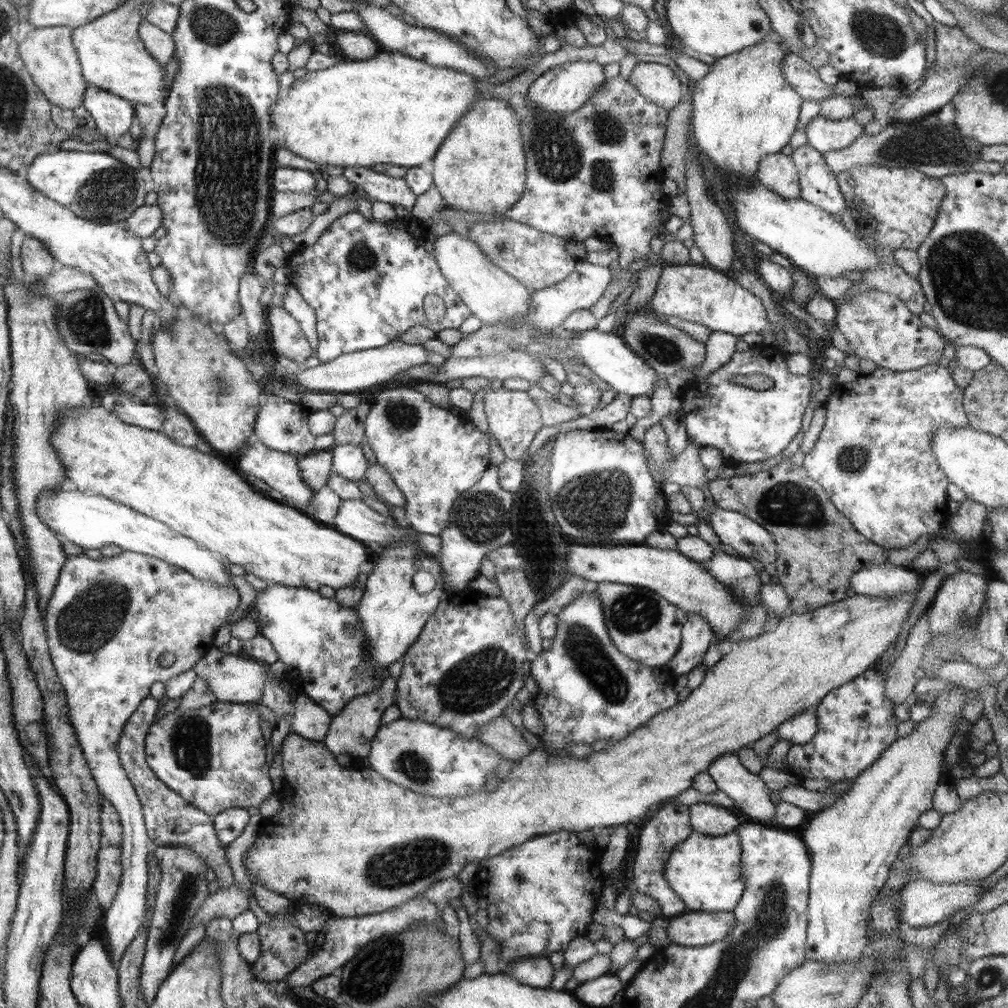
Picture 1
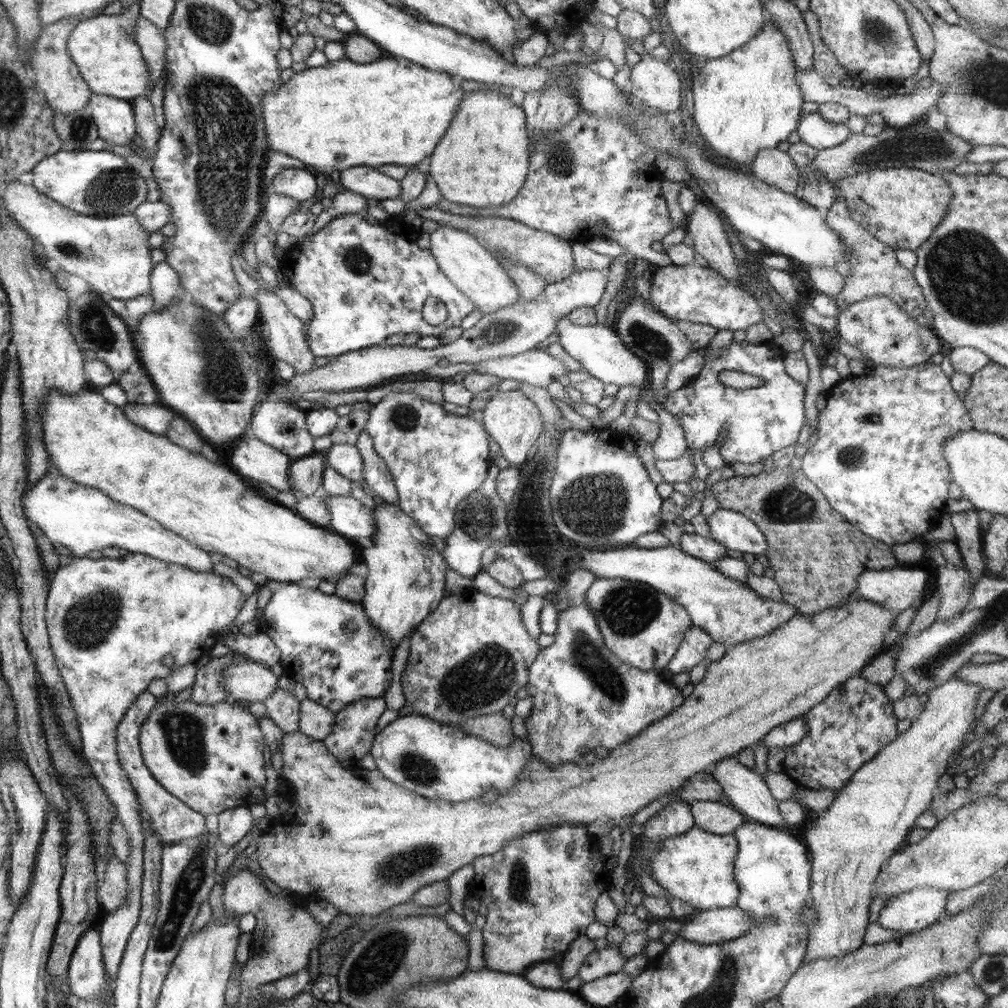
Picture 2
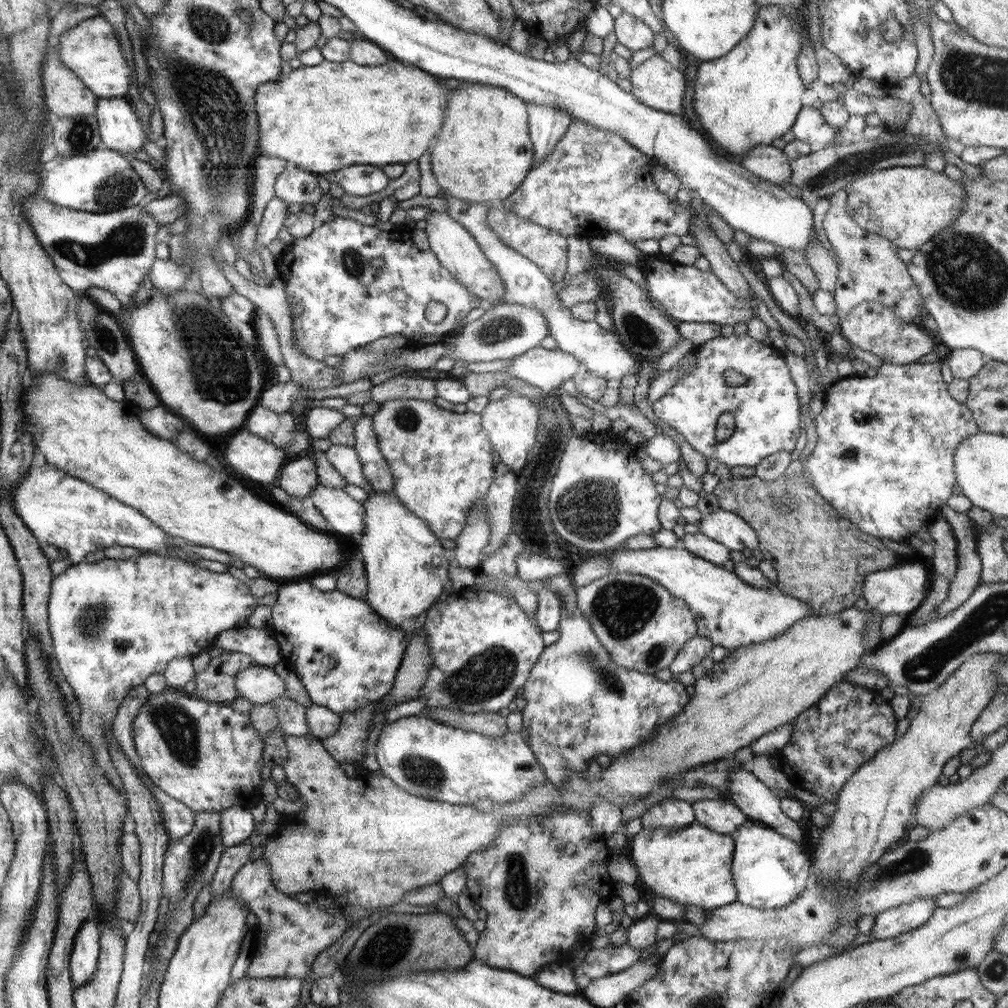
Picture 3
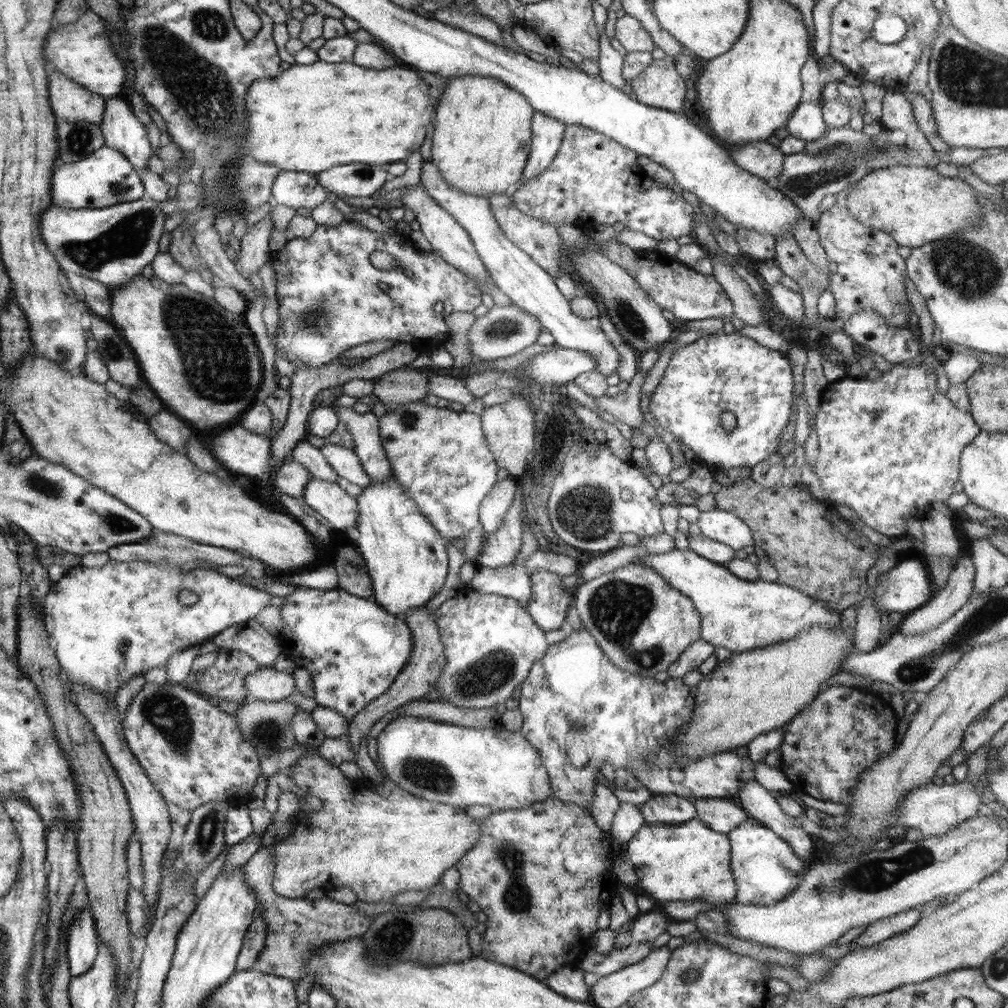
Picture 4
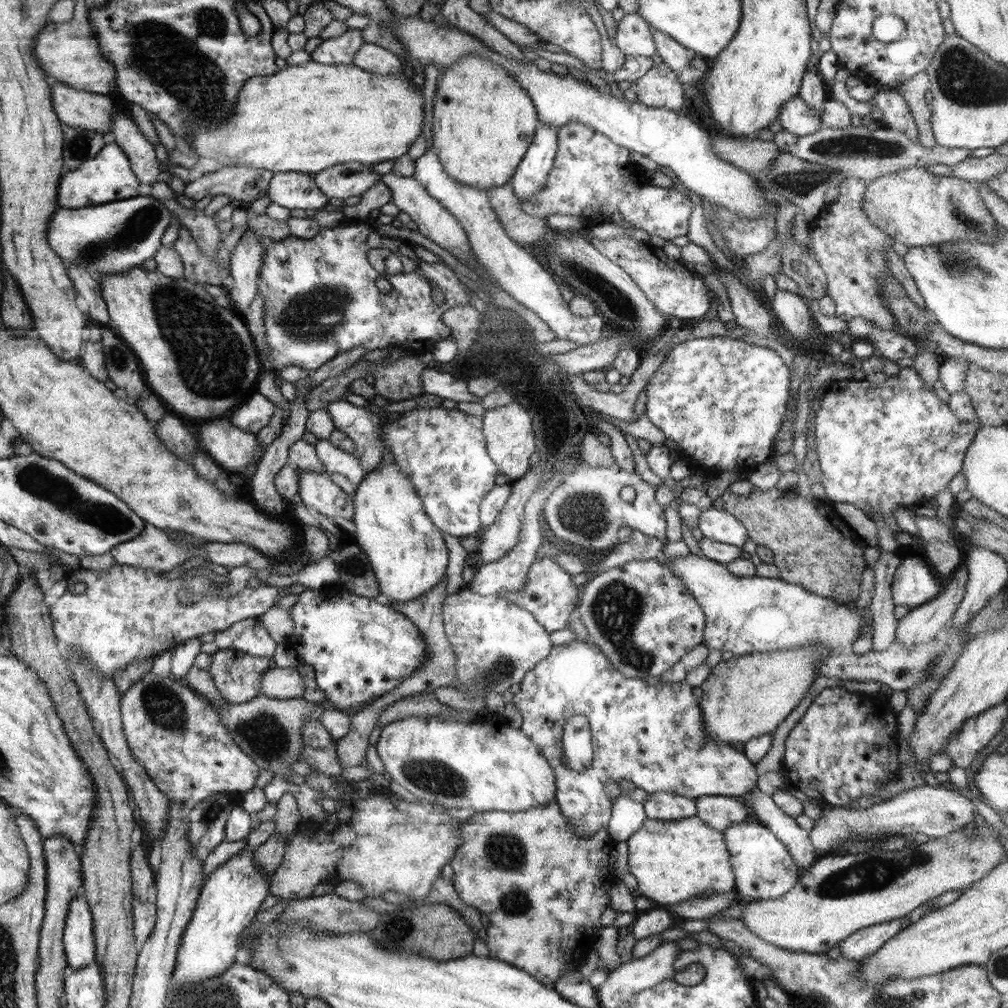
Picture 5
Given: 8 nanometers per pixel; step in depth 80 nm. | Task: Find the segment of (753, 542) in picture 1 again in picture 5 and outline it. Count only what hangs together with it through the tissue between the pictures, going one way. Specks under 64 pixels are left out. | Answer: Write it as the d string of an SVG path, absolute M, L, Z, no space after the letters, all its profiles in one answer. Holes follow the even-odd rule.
M710 507L701 511L697 526L705 538L736 548L742 548L750 539L747 528L727 510Z

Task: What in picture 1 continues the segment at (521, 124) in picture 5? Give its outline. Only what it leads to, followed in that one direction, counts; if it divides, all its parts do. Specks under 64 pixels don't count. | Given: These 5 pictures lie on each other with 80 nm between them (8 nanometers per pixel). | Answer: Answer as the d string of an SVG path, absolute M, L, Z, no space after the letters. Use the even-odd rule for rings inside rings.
M490 97L475 102L440 143L429 165L433 184L447 207L467 212L500 214L522 198L526 182L526 157L520 115L508 101Z

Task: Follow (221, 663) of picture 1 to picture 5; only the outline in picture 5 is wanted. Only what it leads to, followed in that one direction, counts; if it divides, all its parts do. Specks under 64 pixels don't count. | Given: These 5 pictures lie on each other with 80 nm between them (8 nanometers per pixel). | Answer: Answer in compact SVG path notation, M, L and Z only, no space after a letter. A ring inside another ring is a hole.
M273 666L260 679L261 693L270 698L299 699L305 691L304 680L296 667Z

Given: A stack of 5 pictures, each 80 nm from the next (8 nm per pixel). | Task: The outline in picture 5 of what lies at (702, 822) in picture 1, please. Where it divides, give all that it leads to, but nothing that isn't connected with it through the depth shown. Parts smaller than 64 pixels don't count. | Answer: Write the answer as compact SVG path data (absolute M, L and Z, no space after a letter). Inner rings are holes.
M726 795L699 796L695 798L698 818L714 830L724 832L729 826L744 822L748 808L743 799Z

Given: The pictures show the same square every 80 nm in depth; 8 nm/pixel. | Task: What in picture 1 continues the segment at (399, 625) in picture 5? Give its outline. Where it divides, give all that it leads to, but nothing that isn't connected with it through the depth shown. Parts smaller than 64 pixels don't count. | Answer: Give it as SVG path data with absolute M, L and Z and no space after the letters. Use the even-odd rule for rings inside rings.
M273 583L269 584L263 591L257 592L253 604L253 612L259 624L260 634L264 635L273 644L275 651L278 653L280 662L284 662L286 666L284 679L291 684L294 693L308 695L308 698L315 700L320 706L323 706L332 716L340 714L340 711L346 708L347 704L352 701L353 698L376 692L382 687L384 679L390 676L389 671L376 672L371 669L369 660L367 659L367 652L365 651L365 632L363 631L363 624L361 623L361 618L355 607L341 605L336 599L328 598L326 595L320 594L318 591L312 591L306 587L289 587Z

